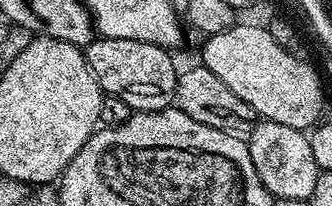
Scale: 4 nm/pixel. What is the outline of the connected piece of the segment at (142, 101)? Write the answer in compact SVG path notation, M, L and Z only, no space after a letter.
M98 36L90 45L84 46L83 52L95 79L101 84L102 94L110 93L123 103L127 103L130 110L138 113L154 113L160 109L168 109L174 104L177 95L178 66L173 66L170 50L155 43L143 43L139 39L115 39L114 37Z

